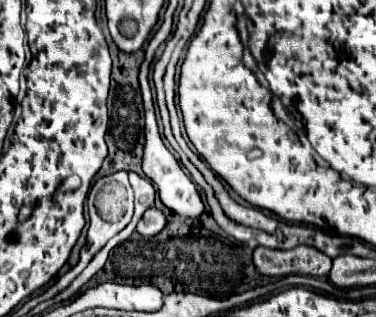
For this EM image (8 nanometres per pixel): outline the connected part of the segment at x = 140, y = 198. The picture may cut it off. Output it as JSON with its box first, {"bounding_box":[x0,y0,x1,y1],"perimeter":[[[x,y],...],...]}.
{"bounding_box":[129,173,155,223],"perimeter":[[[129,173],[129,183],[133,187],[134,191],[134,215],[132,221],[137,223],[143,213],[153,207],[153,201],[155,201],[155,189],[153,185],[149,183],[149,179],[145,177],[139,177],[137,173]]]}

